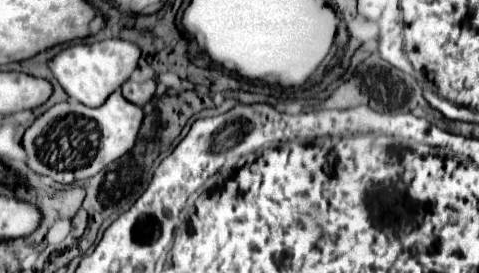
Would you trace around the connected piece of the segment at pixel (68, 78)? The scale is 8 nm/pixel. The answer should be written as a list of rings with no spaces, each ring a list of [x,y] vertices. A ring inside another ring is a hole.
[[[115,37],[95,43],[73,43],[71,47],[61,49],[49,61],[49,69],[71,99],[89,107],[99,107],[115,89],[119,89],[129,79],[137,67],[139,55],[141,51],[137,45]]]

